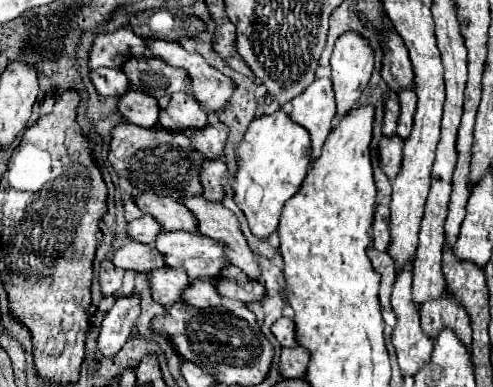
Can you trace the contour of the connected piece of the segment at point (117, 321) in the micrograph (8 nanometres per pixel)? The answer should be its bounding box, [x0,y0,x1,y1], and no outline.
[98,293,140,357]

